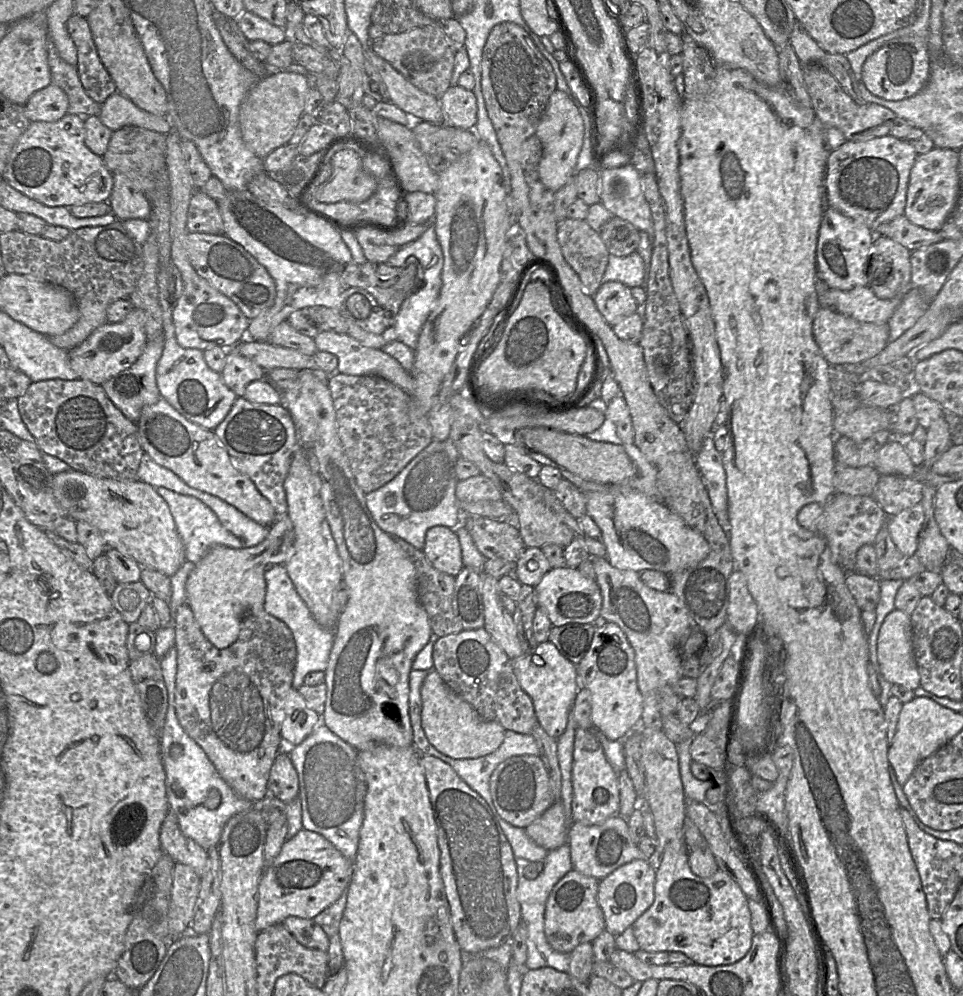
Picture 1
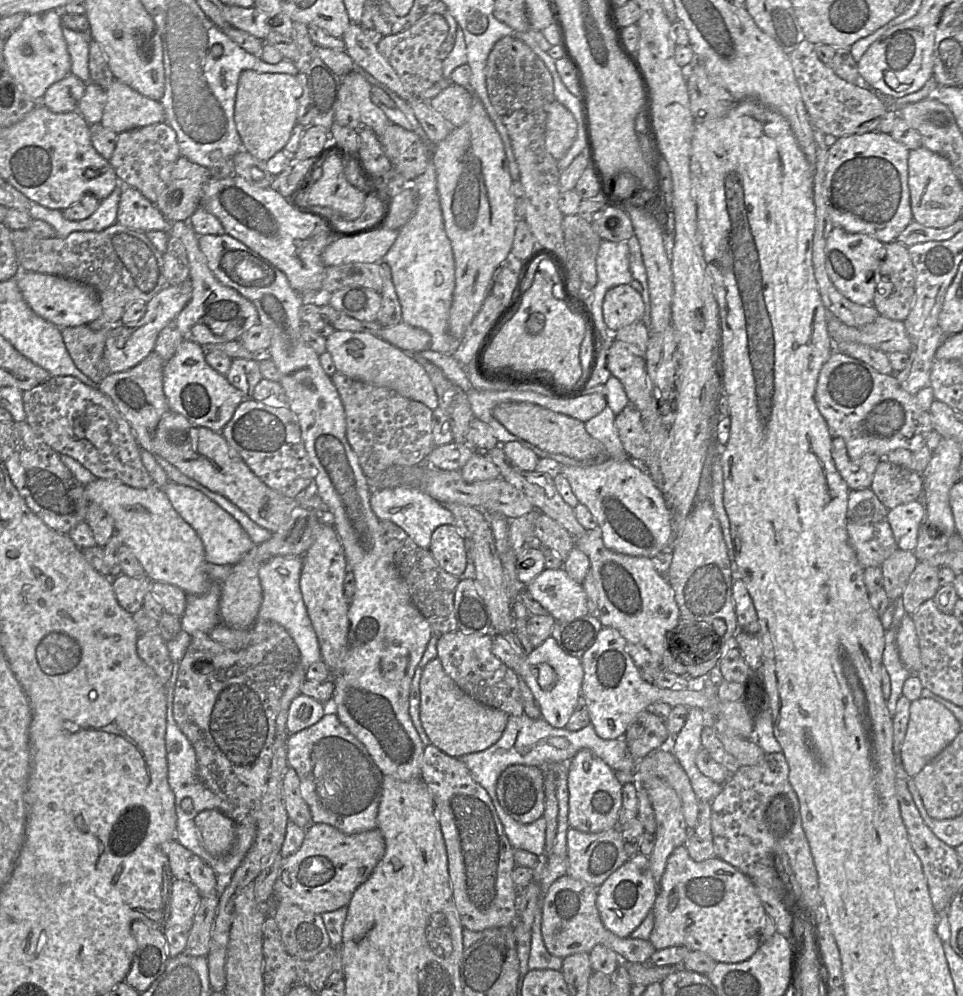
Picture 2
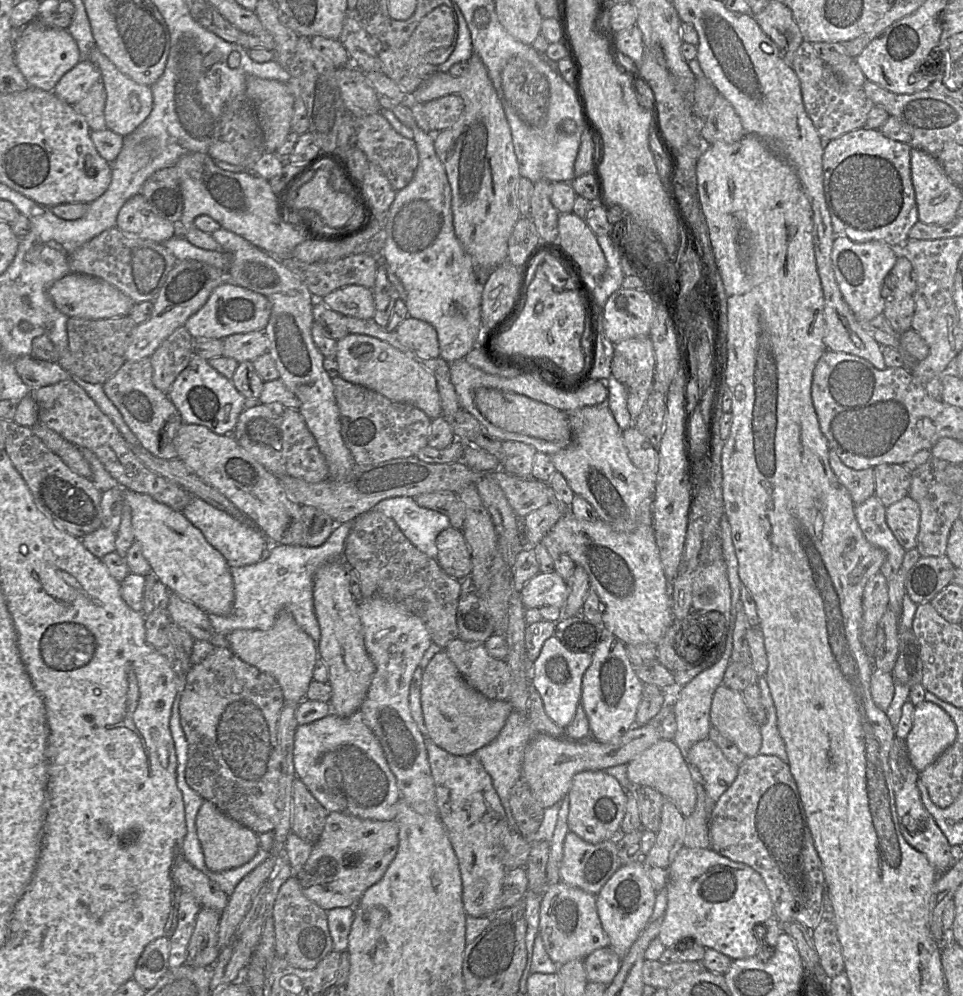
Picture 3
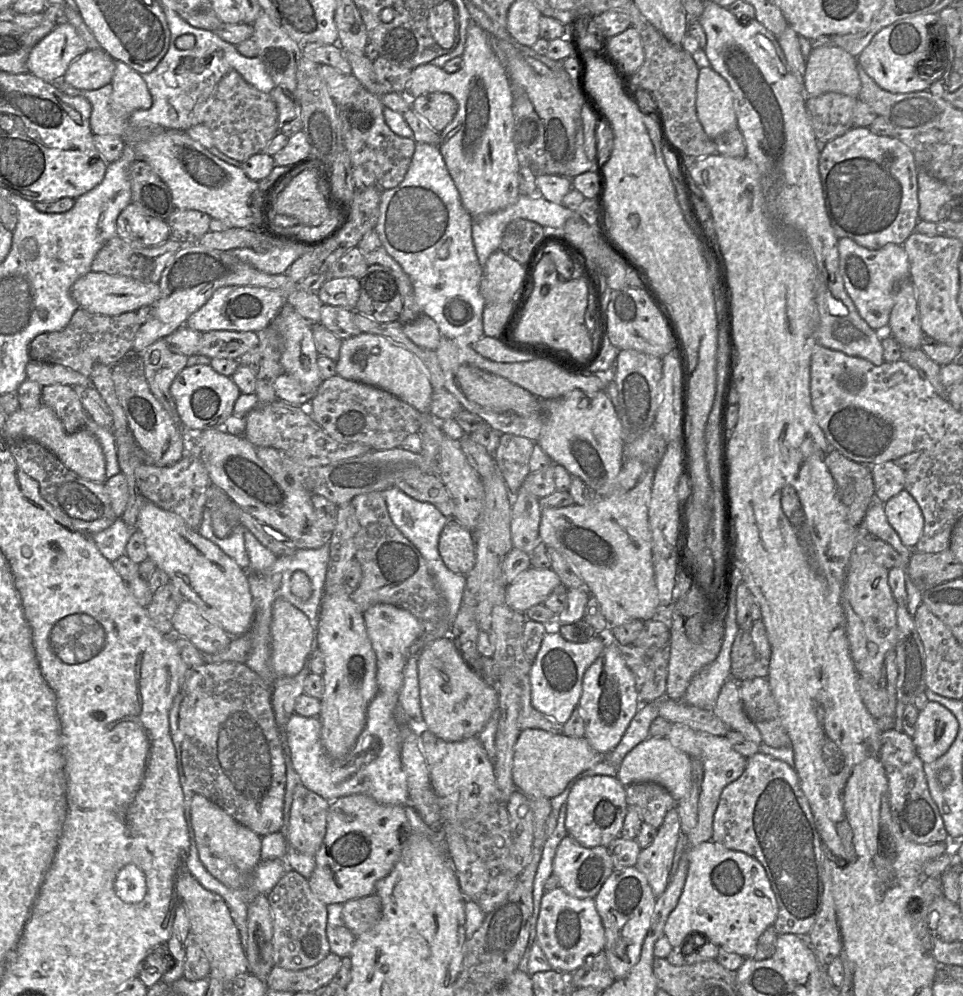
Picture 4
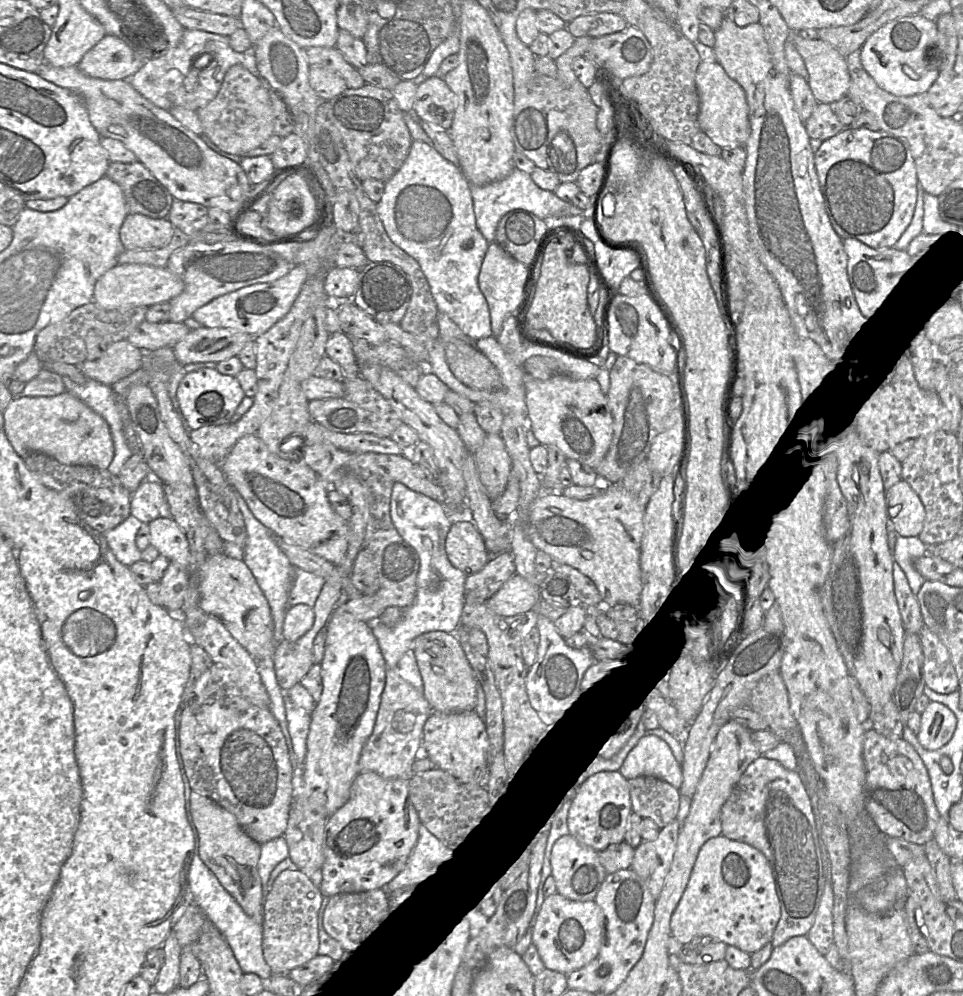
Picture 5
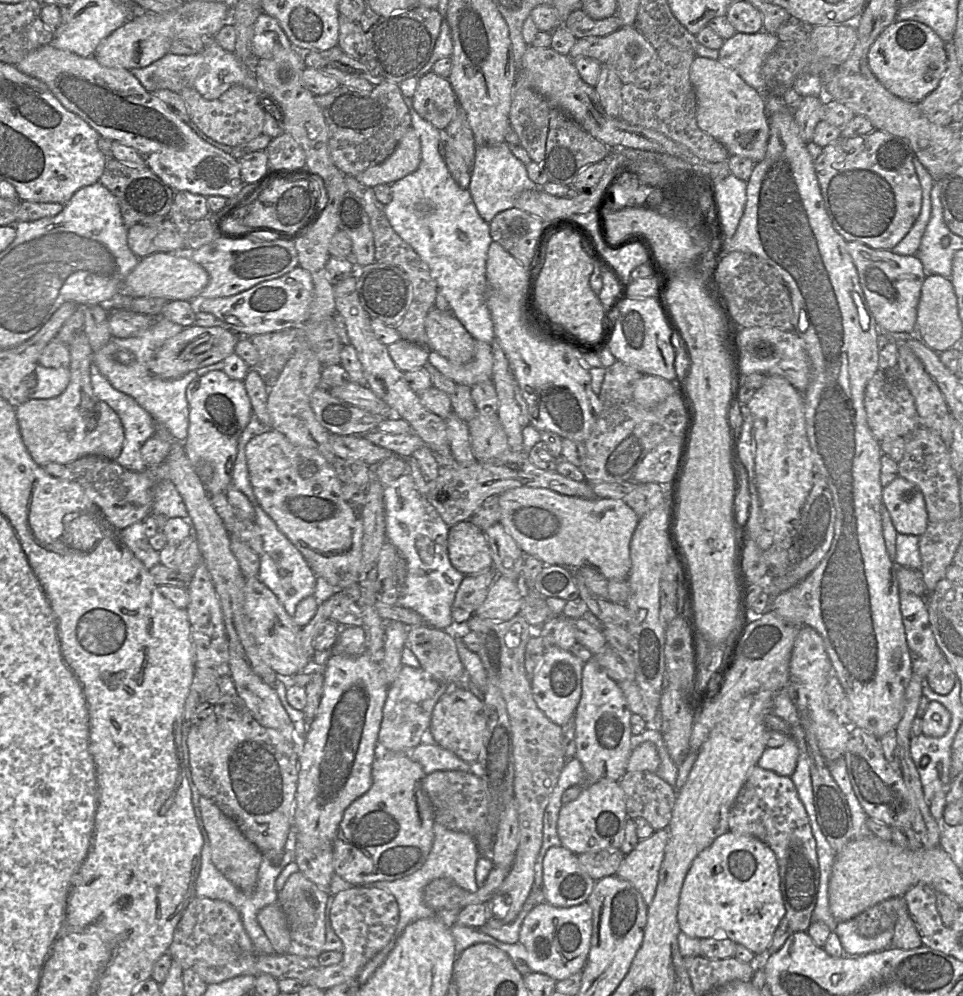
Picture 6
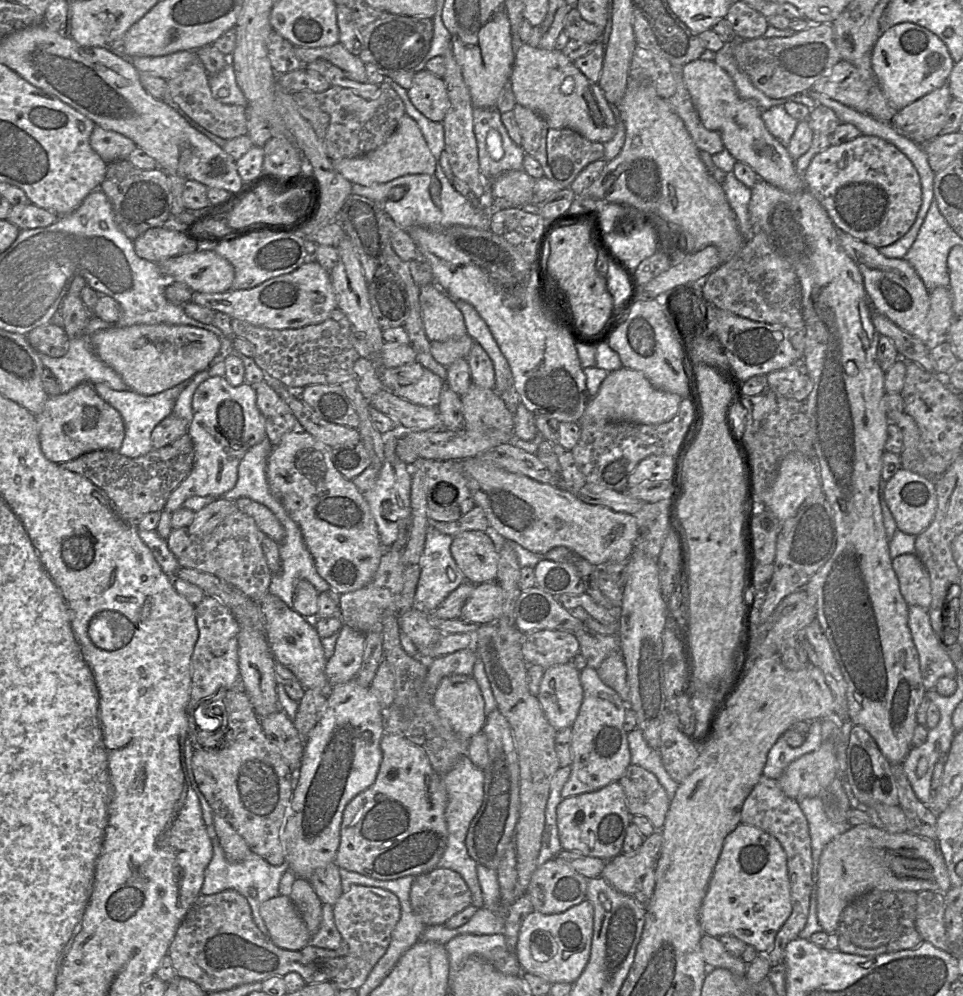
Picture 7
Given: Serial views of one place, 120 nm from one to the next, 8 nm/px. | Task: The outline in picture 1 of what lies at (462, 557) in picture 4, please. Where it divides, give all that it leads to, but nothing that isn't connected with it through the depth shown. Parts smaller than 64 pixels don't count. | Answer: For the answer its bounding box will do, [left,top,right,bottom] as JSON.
[422,525,464,577]

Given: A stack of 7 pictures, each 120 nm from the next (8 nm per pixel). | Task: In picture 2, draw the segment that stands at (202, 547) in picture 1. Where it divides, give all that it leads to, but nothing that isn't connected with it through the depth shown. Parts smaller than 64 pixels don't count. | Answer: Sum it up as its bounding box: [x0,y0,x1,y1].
[163,482,255,565]

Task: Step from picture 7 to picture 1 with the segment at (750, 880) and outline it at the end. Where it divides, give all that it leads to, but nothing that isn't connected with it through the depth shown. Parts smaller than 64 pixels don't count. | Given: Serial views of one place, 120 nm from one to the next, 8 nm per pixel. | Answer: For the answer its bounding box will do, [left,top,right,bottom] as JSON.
[631,837,754,965]

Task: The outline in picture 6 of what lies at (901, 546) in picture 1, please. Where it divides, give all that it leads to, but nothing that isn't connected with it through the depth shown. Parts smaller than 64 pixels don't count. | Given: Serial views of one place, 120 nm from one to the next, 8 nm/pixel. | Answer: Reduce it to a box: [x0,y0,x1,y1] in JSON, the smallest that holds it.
[882,476,928,535]

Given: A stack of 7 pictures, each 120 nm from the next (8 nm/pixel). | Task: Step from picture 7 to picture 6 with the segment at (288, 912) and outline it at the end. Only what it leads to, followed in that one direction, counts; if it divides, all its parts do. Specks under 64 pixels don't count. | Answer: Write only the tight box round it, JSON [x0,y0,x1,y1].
[257,902,291,954]

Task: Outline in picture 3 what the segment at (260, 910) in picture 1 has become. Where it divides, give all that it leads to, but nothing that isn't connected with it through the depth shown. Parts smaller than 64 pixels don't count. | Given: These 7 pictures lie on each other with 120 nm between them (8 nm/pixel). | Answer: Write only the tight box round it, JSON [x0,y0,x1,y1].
[294,812,398,910]

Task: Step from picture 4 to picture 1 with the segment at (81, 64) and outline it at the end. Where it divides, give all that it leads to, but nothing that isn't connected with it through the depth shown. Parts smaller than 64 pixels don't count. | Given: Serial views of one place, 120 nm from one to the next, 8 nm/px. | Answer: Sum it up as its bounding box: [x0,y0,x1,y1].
[24,83,68,122]

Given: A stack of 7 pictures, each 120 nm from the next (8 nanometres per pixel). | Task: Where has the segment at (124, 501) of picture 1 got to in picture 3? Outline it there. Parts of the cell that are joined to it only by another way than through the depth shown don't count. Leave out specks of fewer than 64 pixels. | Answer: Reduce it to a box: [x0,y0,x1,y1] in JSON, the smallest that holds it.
[124,489,234,616]

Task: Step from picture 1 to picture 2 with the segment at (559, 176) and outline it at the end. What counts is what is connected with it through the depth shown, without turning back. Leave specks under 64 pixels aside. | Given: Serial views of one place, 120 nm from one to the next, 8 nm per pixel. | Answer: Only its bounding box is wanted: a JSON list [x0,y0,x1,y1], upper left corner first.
[545,101,578,161]

